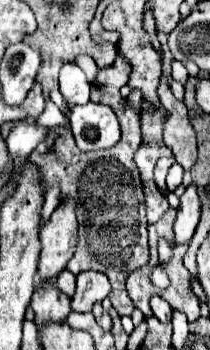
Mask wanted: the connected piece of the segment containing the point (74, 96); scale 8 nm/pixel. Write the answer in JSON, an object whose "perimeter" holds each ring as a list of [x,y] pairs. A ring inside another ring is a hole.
{"perimeter":[[[66,64],[60,72],[60,92],[68,108],[90,100],[90,82],[76,64]]]}

